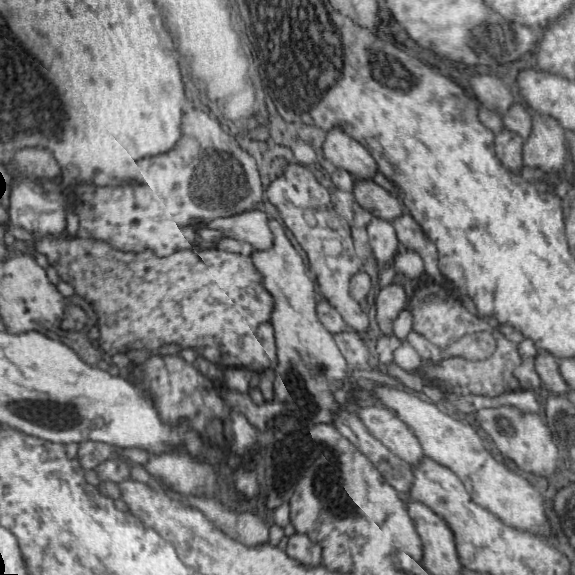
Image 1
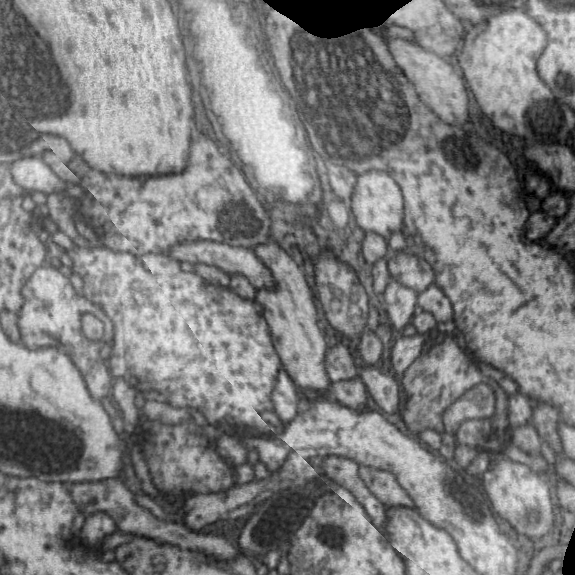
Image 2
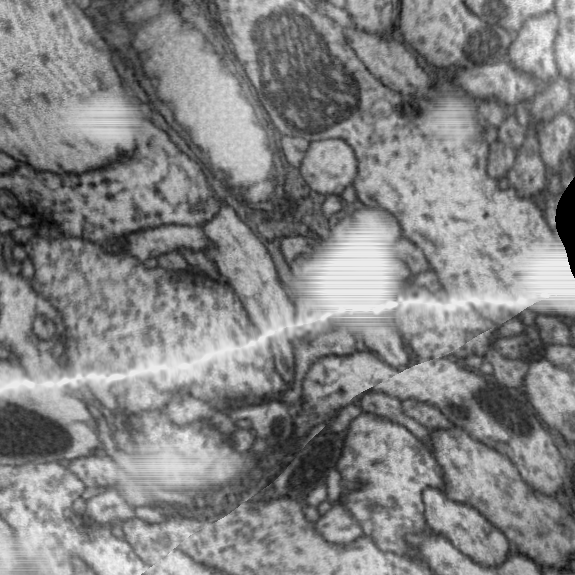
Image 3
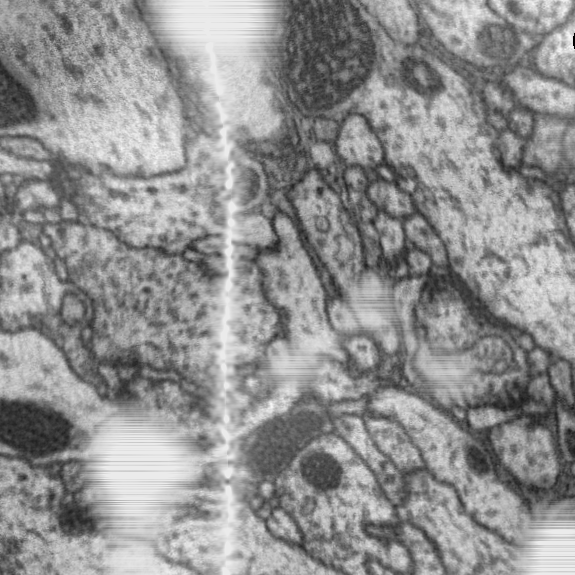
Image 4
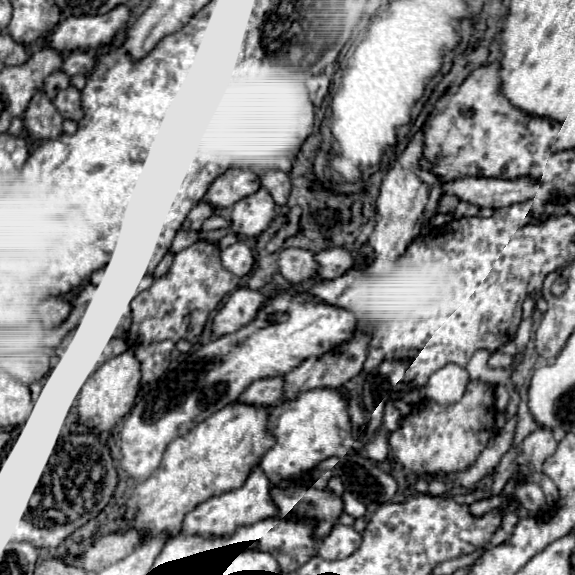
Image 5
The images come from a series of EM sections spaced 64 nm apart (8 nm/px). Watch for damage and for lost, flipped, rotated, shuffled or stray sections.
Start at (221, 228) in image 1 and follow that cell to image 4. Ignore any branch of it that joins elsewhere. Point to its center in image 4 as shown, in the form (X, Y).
(252, 229)

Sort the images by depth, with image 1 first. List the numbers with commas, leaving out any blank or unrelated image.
1, 4, 2, 3, 5

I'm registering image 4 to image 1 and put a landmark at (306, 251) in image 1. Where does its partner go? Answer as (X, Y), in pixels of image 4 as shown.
(318, 256)

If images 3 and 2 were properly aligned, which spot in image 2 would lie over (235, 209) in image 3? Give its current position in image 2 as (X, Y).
(276, 232)

